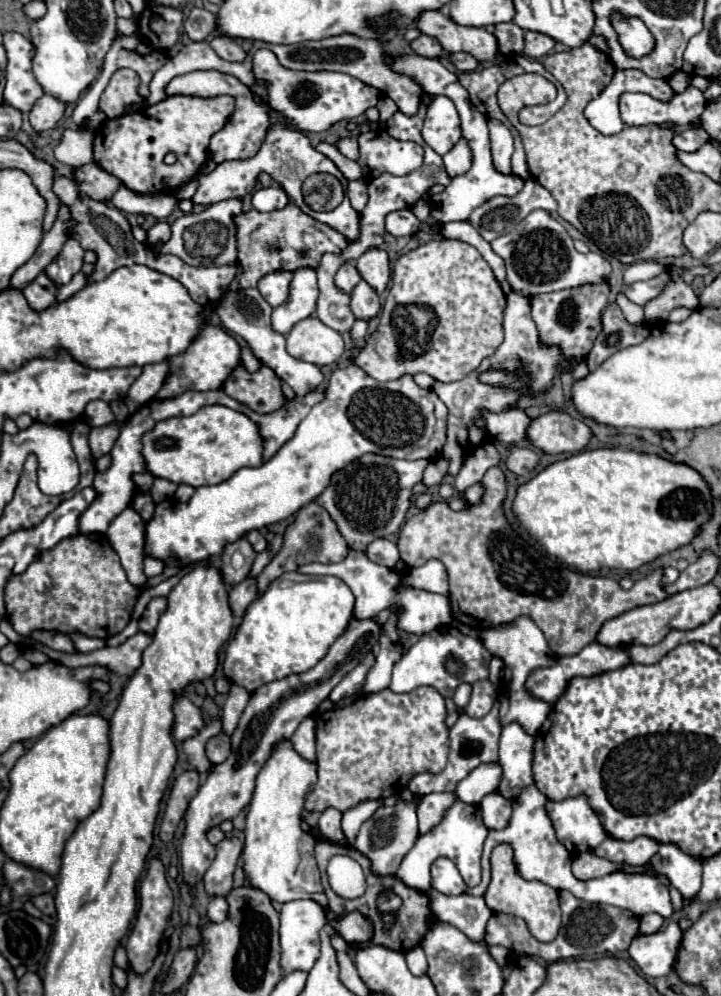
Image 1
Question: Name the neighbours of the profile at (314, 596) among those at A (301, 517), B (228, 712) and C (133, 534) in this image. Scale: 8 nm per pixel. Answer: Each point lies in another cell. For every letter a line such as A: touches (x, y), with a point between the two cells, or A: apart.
A: touches (276, 578)
B: touches (243, 687)
C: apart

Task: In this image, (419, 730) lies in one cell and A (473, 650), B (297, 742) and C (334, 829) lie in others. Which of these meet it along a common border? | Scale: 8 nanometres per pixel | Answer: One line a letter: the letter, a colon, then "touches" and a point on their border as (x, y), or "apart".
A: touches (416, 688)
B: touches (313, 741)
C: touches (333, 808)

